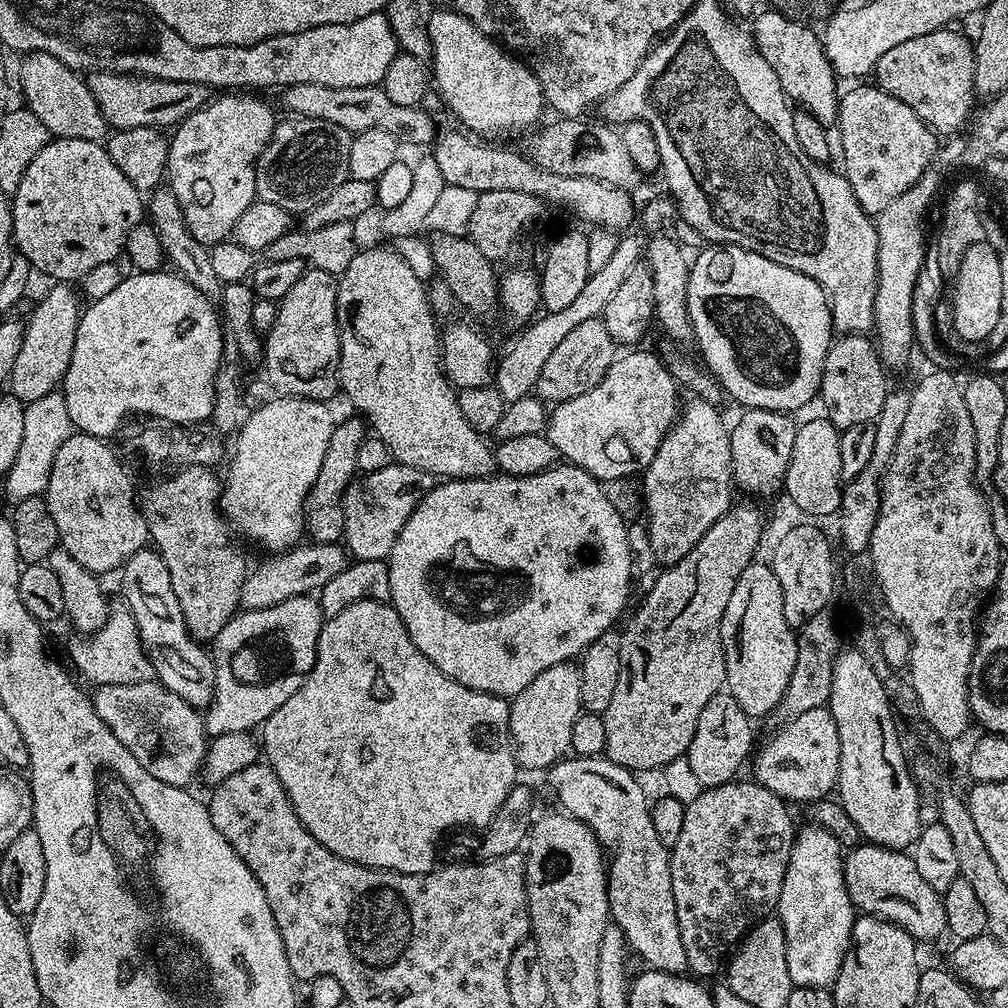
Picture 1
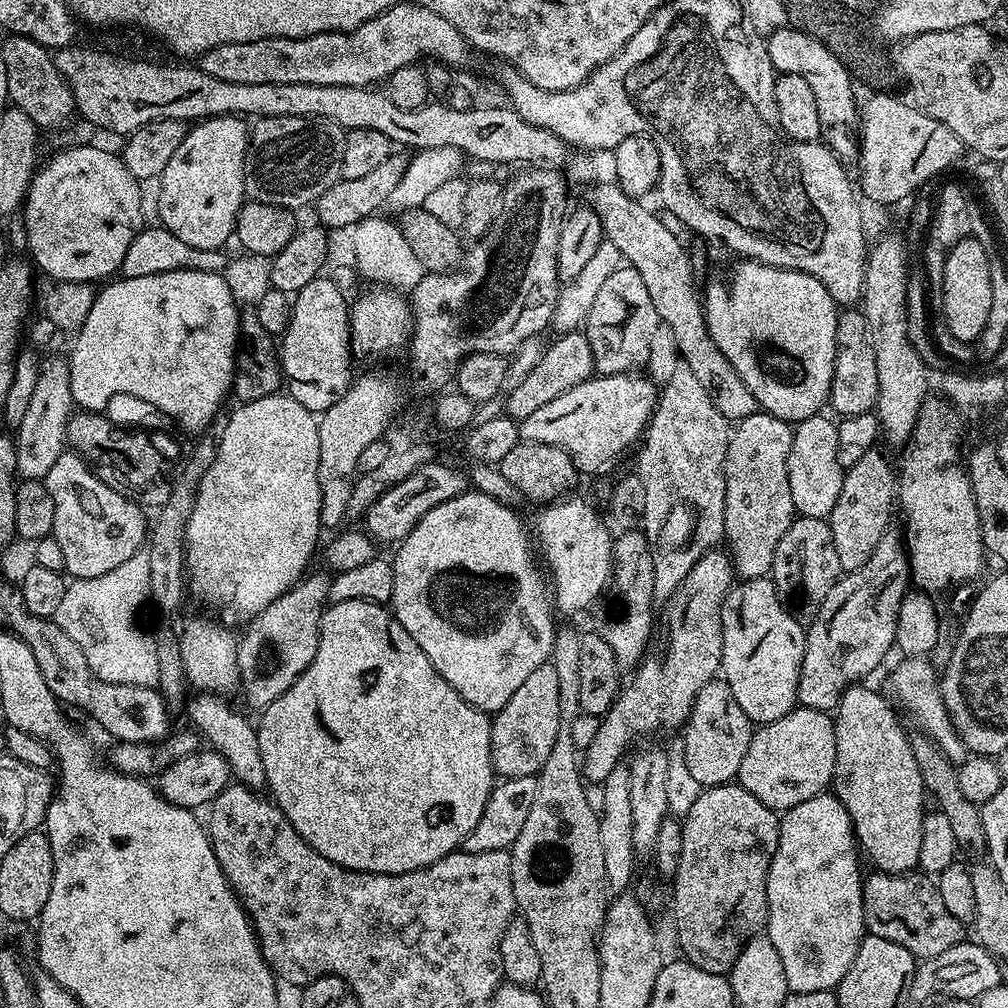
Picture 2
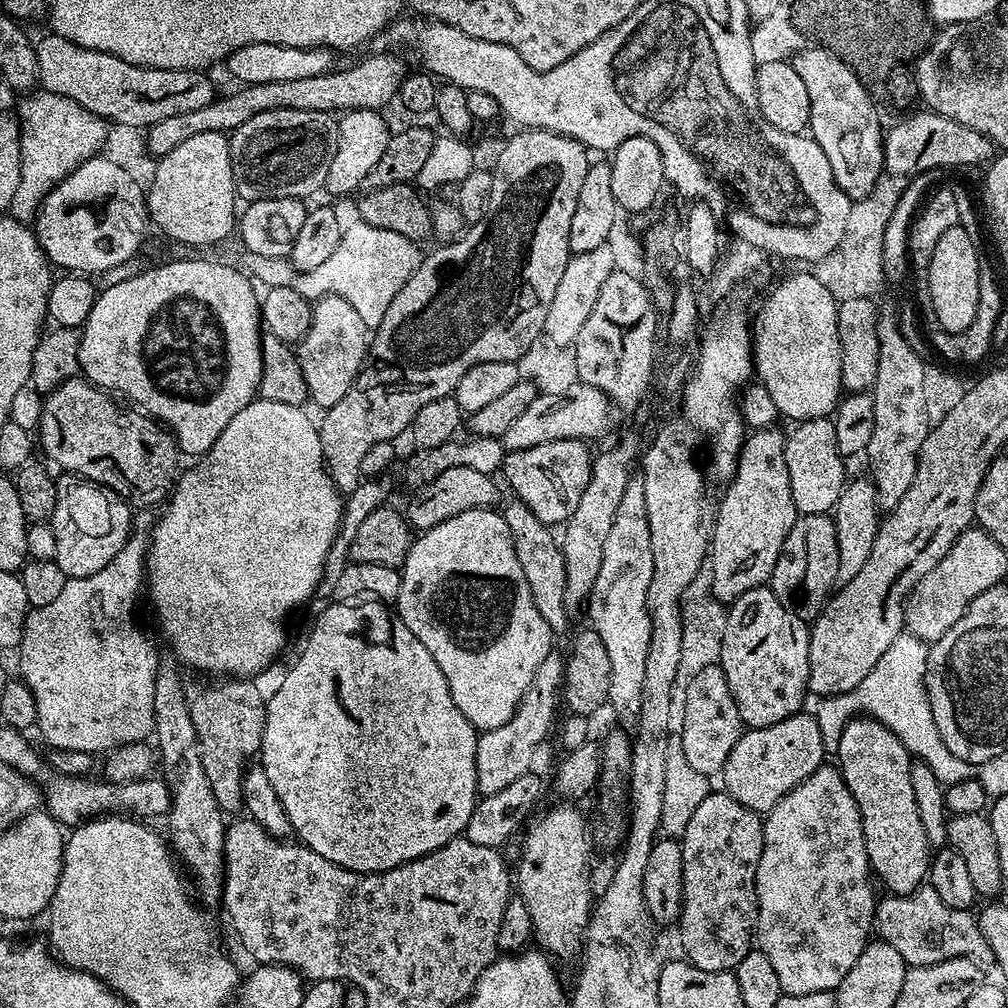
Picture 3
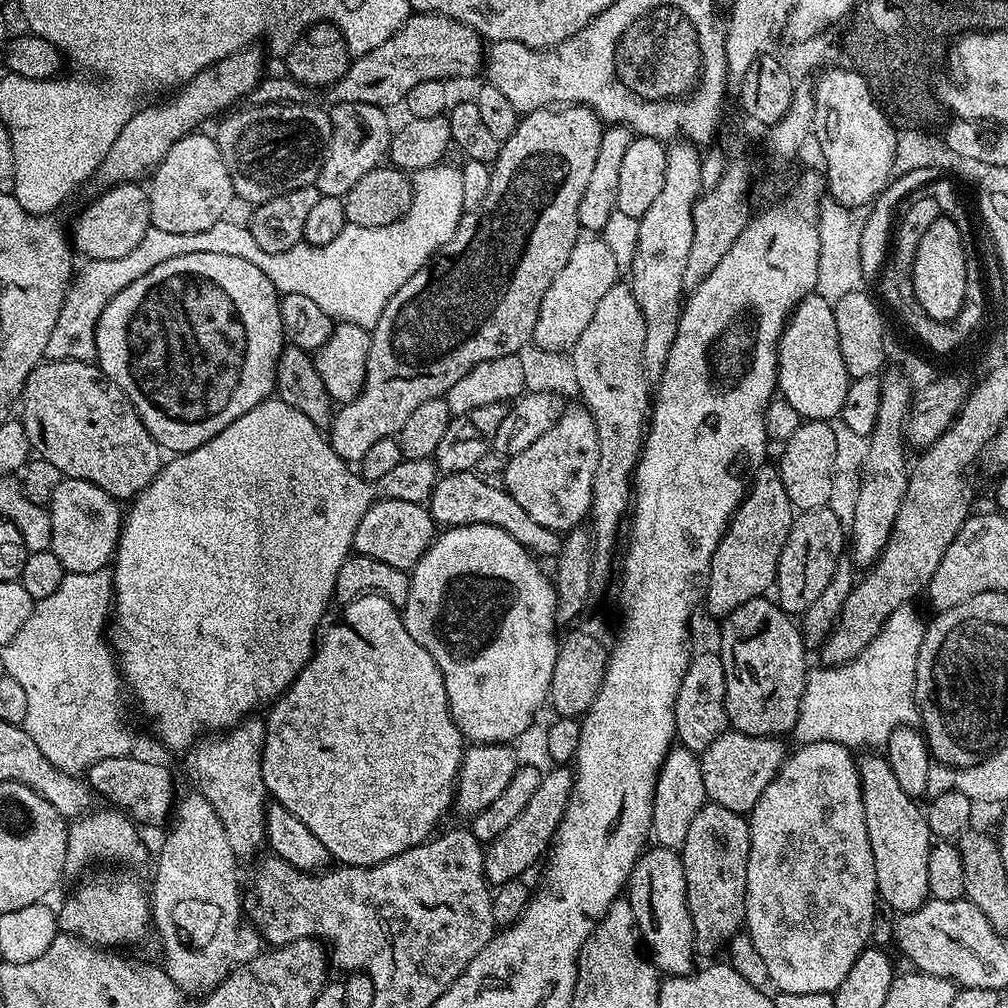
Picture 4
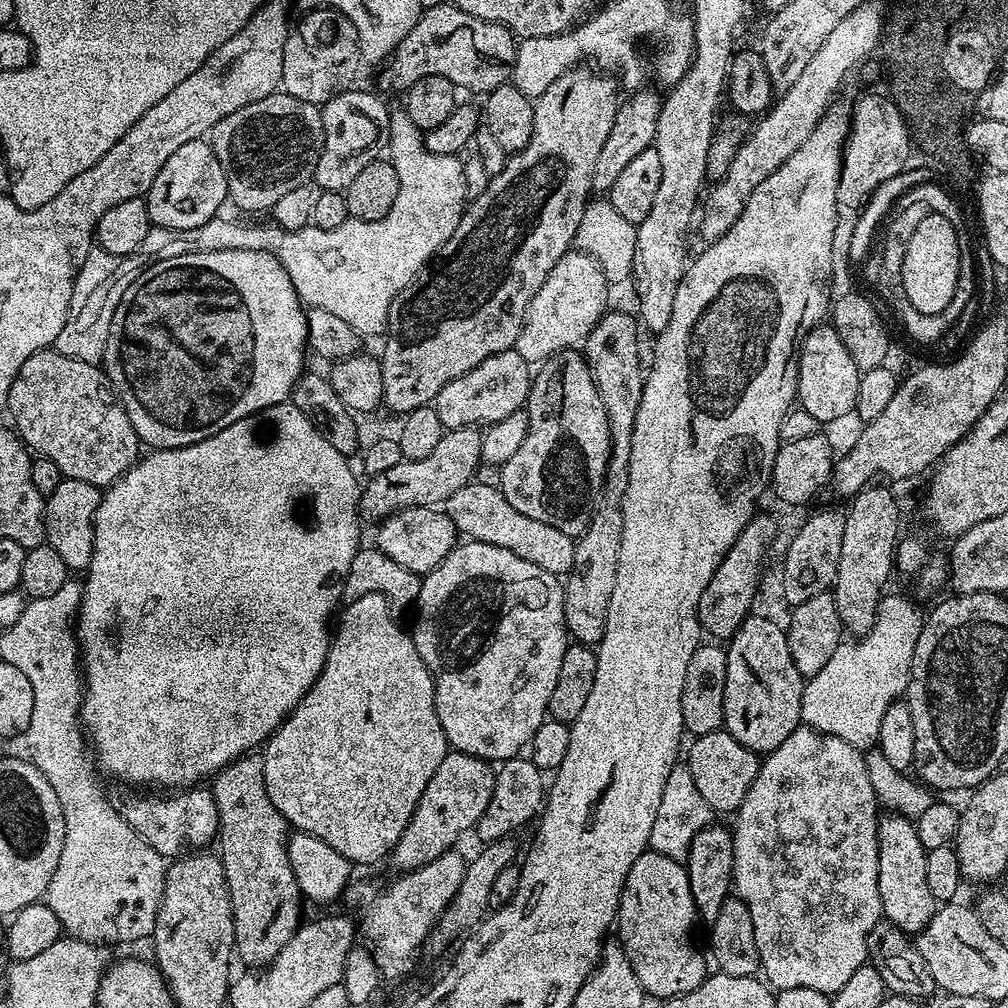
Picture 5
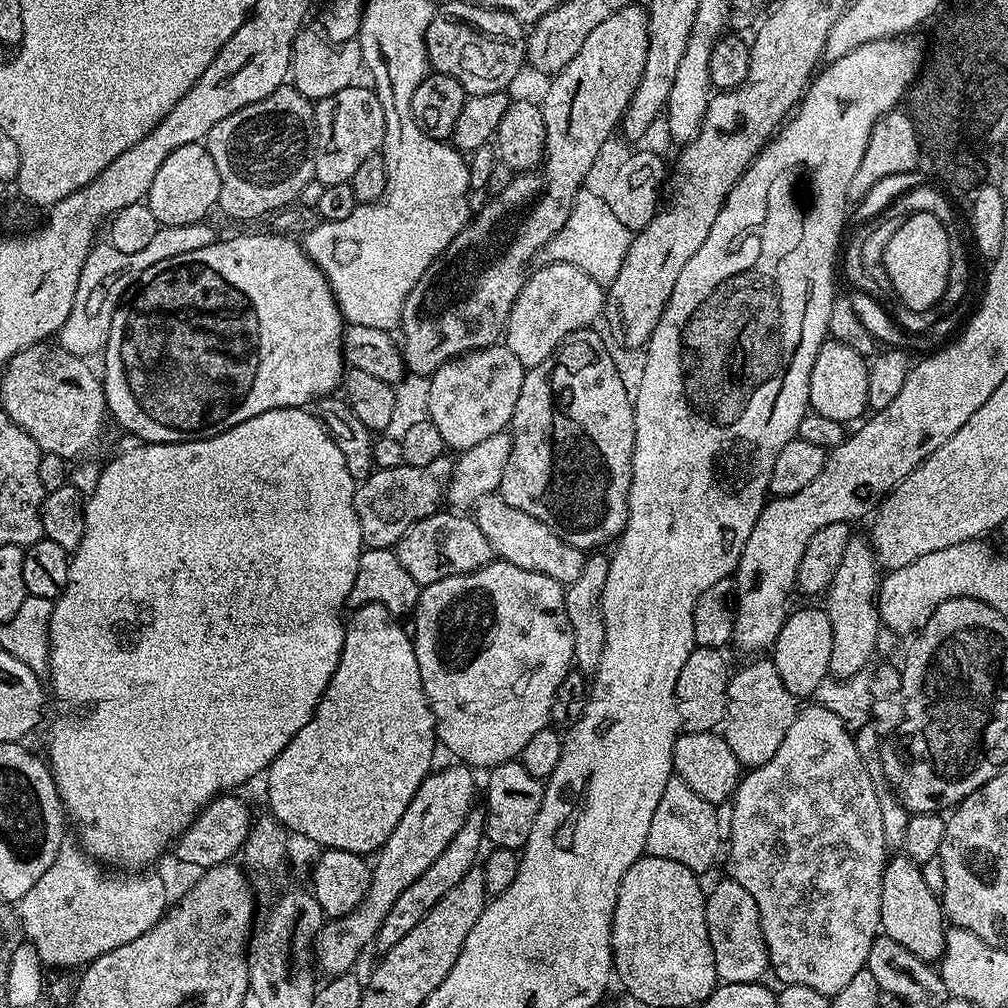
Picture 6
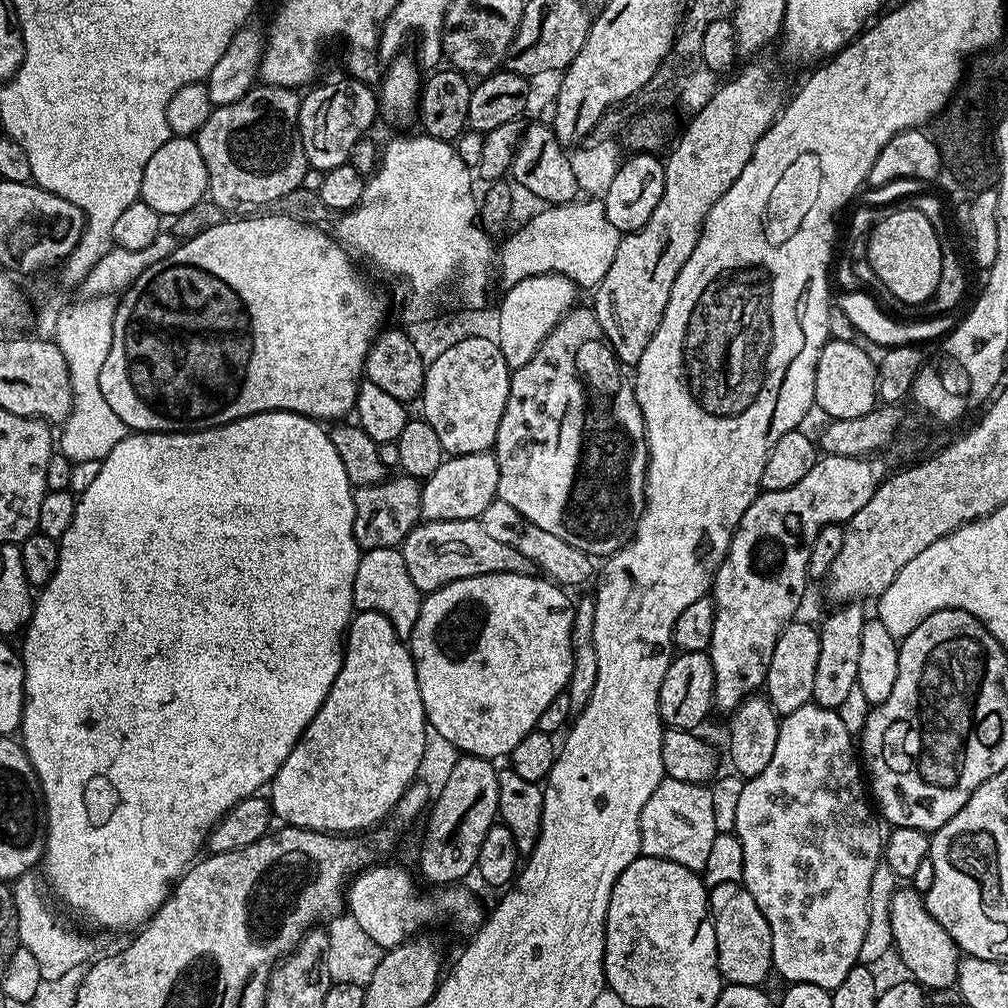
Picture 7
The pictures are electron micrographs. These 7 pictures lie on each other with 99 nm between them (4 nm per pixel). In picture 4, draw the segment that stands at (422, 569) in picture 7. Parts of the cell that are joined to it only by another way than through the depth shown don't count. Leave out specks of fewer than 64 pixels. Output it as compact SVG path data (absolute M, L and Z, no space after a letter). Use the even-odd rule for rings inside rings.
M410 498L403 500L377 499L362 514L362 522L358 522L358 530L354 530L352 546L355 555L366 558L378 558L378 562L386 562L386 566L411 570L432 546L438 535L438 525L432 513L423 504L415 504Z

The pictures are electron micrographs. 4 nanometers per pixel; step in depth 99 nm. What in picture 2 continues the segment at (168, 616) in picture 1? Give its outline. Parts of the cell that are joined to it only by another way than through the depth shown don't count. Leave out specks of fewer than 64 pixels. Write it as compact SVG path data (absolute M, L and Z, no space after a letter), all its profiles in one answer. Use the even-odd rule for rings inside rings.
M201 691L187 701L186 713L192 721L191 727L196 729L205 741L208 740L215 751L221 752L228 763L228 771L239 783L253 790L263 789L266 785L266 766L262 766L262 750L258 750L256 728L244 716L239 716L230 705L224 702L220 694Z

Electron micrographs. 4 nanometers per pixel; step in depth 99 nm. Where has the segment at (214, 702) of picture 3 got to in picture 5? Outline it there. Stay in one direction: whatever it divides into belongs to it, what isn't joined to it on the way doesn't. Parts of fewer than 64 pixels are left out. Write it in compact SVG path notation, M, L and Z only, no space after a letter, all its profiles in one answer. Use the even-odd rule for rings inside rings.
M263 755L240 756L228 764L211 777L210 791L220 815L218 855L232 903L235 951L248 964L267 966L302 923L300 887L288 857L290 825L266 794Z

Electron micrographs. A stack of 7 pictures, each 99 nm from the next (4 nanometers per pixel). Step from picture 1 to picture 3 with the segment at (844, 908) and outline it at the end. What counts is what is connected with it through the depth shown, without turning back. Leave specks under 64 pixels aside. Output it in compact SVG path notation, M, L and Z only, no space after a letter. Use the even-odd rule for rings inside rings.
M821 766L810 774L794 790L785 794L773 808L763 817L764 821L764 845L762 846L762 858L758 858L758 874L756 875L756 893L758 894L758 918L756 919L755 943L766 958L770 958L770 966L778 973L780 991L783 994L814 994L815 992L831 992L850 974L850 966L858 962L858 954L873 939L874 921L876 918L876 906L878 896L872 893L873 877L870 875L868 855L866 854L866 842L862 834L862 822L860 821L860 807L854 802L854 794L846 786L839 767Z

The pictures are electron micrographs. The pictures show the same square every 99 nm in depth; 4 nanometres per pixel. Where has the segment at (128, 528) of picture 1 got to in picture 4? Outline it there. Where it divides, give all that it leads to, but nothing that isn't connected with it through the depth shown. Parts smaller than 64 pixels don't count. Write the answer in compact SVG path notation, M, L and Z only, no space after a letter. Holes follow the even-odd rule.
M61 479L50 505L52 546L65 573L94 574L108 568L122 527L121 505L107 492L85 480Z

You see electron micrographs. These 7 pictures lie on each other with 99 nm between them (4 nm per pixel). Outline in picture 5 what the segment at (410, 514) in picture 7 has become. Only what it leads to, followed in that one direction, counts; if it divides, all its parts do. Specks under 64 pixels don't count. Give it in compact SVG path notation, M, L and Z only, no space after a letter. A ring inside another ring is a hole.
M450 428L444 437L434 446L431 454L417 460L403 460L383 474L367 477L360 489L358 511L365 521L379 522L407 508L430 508L443 505L462 486L473 483L476 466L481 465L480 454L484 441L481 429Z

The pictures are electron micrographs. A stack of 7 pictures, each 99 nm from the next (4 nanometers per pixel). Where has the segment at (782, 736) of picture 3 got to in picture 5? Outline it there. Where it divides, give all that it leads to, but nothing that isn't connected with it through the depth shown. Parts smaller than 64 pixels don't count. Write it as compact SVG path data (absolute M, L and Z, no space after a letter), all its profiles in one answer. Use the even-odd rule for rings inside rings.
M723 730L702 734L691 742L693 744L689 748L687 745L686 748L686 763L695 784L698 785L698 791L702 793L702 798L706 798L713 813L735 813L742 798L746 798L746 790L750 790L758 774L761 757L739 744L730 733Z

